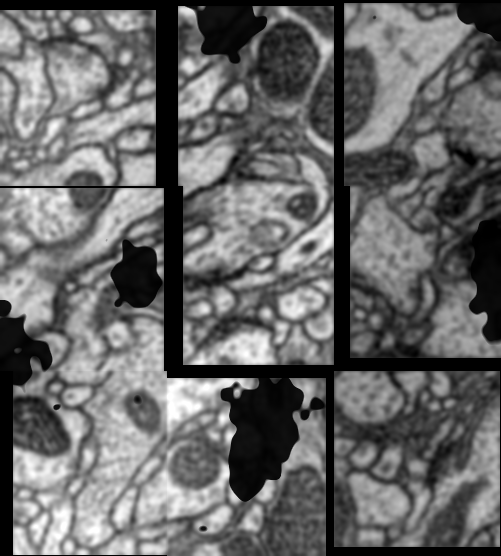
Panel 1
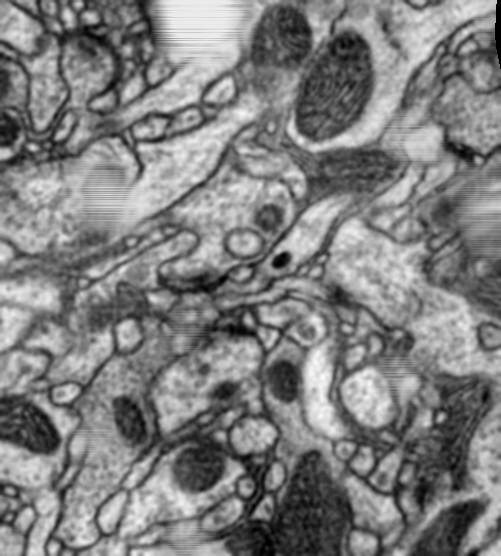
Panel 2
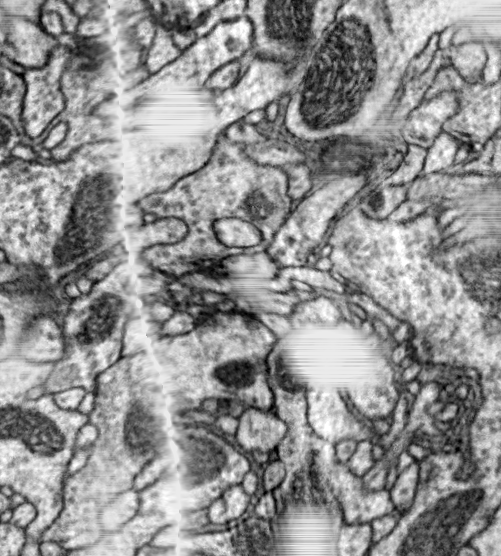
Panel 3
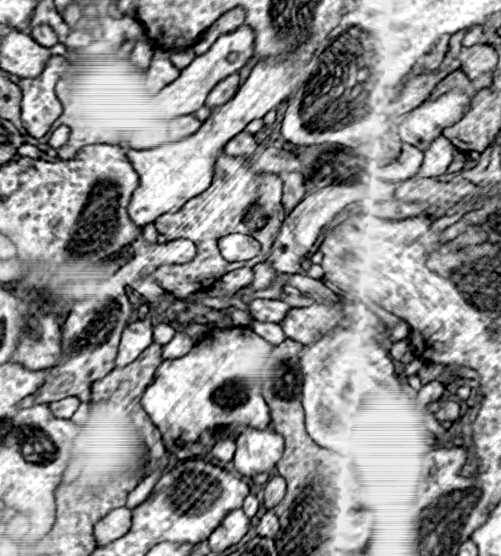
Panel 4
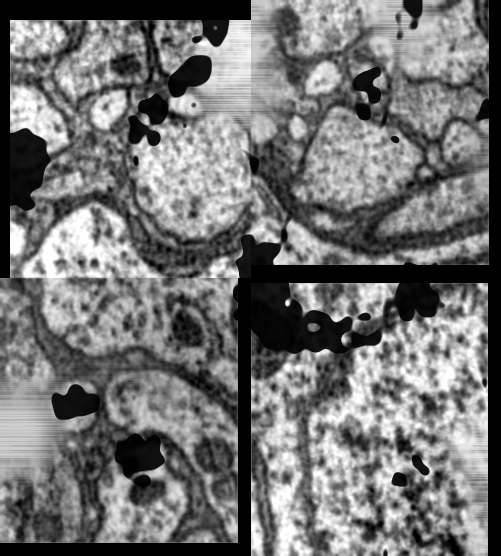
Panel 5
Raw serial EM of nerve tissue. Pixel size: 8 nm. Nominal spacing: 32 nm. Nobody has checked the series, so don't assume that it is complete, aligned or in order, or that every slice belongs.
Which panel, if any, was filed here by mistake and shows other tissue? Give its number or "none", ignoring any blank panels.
5

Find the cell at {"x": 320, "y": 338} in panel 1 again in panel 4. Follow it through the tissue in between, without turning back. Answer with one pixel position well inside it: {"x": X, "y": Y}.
{"x": 301, "y": 324}

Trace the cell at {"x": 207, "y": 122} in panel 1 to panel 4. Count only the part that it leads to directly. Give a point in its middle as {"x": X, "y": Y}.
{"x": 180, "y": 128}

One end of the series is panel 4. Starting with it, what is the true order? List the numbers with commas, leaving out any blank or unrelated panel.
4, 3, 2, 1

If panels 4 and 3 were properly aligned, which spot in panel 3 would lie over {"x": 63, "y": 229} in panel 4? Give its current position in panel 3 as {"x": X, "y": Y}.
{"x": 51, "y": 234}

